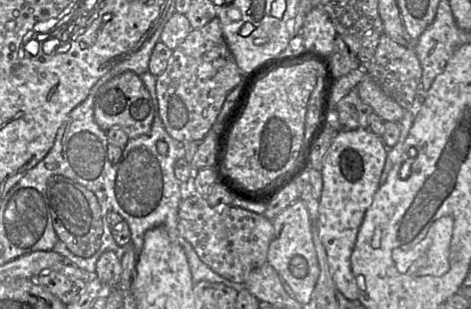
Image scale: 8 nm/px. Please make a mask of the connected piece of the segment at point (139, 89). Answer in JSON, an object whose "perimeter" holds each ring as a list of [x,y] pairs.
{"perimeter":[[[125,71],[102,85],[95,95],[94,119],[105,132],[112,127],[119,127],[129,139],[149,134],[154,120],[154,107],[141,77],[132,71]]]}

